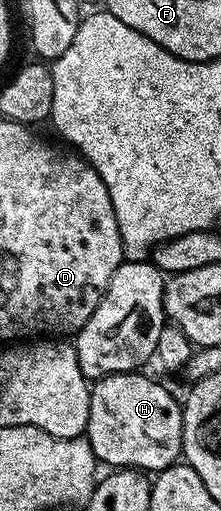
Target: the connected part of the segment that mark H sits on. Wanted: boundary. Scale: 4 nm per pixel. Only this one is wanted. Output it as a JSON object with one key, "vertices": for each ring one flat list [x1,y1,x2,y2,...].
{"vertices":[[133,371,130,373,115,373,109,377,99,378,91,386,92,394,90,395,90,419,88,420,88,427,86,430,86,436,90,447,94,451,97,462,103,463,104,461,108,467,123,467,126,469,134,469,137,471,159,471,162,469,168,469,170,466,177,464,181,460,182,450,184,447,184,411,179,400,175,401,172,398,172,393,164,385,159,385,156,381,151,381,148,377,143,377,143,372]]}

